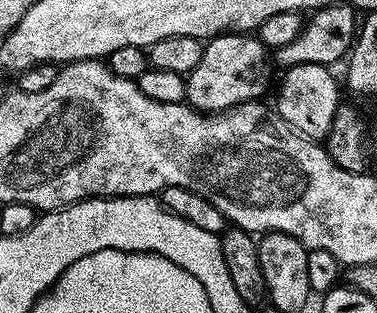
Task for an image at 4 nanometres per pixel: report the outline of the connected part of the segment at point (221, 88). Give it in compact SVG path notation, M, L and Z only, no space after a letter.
M224 33L214 36L204 45L201 62L186 77L186 101L192 108L208 114L258 101L271 84L271 68L269 49L261 43L258 35Z

